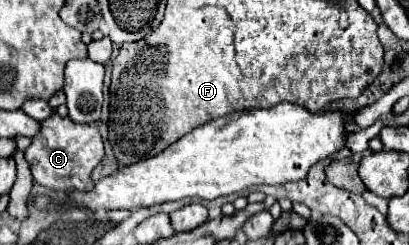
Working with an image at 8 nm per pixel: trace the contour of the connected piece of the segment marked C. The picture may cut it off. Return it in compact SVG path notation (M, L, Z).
M53 114L45 122L41 122L39 134L31 140L31 146L25 150L25 160L37 184L51 188L55 192L69 192L91 188L91 172L101 162L103 154L103 138L95 126L77 124L67 116L63 118L59 114Z

